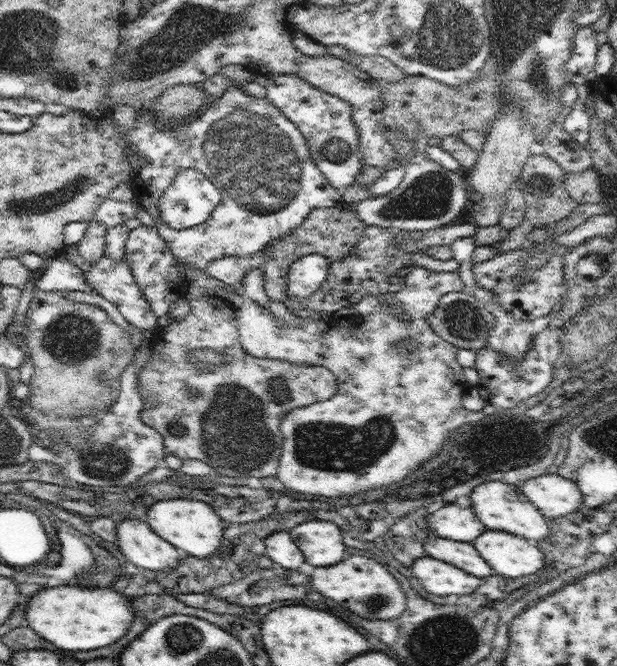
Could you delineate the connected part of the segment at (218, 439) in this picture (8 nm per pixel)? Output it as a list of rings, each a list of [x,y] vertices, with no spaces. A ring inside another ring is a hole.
[[[208,294],[207,297],[192,299],[189,303],[191,306],[190,314],[184,315],[181,318],[171,318],[170,326],[167,328],[158,326],[156,329],[155,339],[152,340],[151,345],[153,355],[149,358],[149,360],[147,360],[147,363],[138,373],[139,391],[141,392],[143,401],[145,402],[143,404],[143,409],[141,410],[142,422],[152,428],[155,428],[162,435],[167,453],[181,459],[202,460],[211,466],[213,474],[220,474],[222,477],[251,478],[252,476],[258,476],[260,479],[274,477],[276,475],[276,469],[278,468],[279,458],[283,449],[281,422],[284,415],[292,409],[298,407],[304,407],[316,402],[330,400],[332,396],[337,393],[337,380],[335,379],[333,372],[330,372],[328,368],[320,366],[319,364],[296,364],[294,362],[288,362],[287,360],[256,358],[255,356],[248,354],[244,348],[242,348],[241,342],[239,341],[239,324],[237,323],[234,314],[233,305],[224,297],[224,295]],[[196,349],[212,349],[213,351],[216,351],[218,356],[223,356],[223,366],[216,366],[216,369],[200,369],[197,368],[197,366],[193,366],[191,362],[189,362],[189,354]],[[190,389],[196,391],[199,396],[197,396],[197,398],[189,396]]]

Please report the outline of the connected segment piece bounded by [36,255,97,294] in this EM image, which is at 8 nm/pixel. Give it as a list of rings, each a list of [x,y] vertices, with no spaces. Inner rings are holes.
[[[62,255],[48,261],[36,286],[45,291],[80,290],[80,292],[88,294],[97,294],[89,284],[86,284],[83,270]]]

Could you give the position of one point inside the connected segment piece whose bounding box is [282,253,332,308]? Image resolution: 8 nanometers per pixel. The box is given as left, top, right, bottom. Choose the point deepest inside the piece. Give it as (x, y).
(305, 276)

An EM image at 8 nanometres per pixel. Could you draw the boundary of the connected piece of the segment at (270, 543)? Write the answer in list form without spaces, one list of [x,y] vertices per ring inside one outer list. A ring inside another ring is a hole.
[[[277,530],[265,538],[264,546],[266,546],[268,558],[274,563],[296,570],[307,560],[294,543],[289,531]]]

